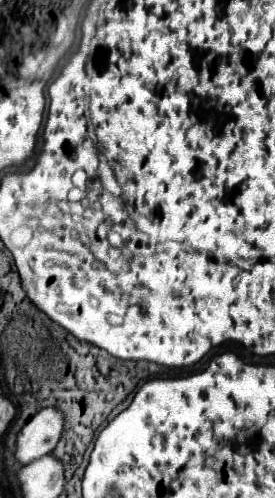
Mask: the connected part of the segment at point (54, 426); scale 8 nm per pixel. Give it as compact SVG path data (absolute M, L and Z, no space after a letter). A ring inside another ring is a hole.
M52 406L40 410L34 418L26 422L16 440L16 460L20 464L30 464L44 454L50 454L60 442L60 434L64 430L64 416L60 410L52 410Z

